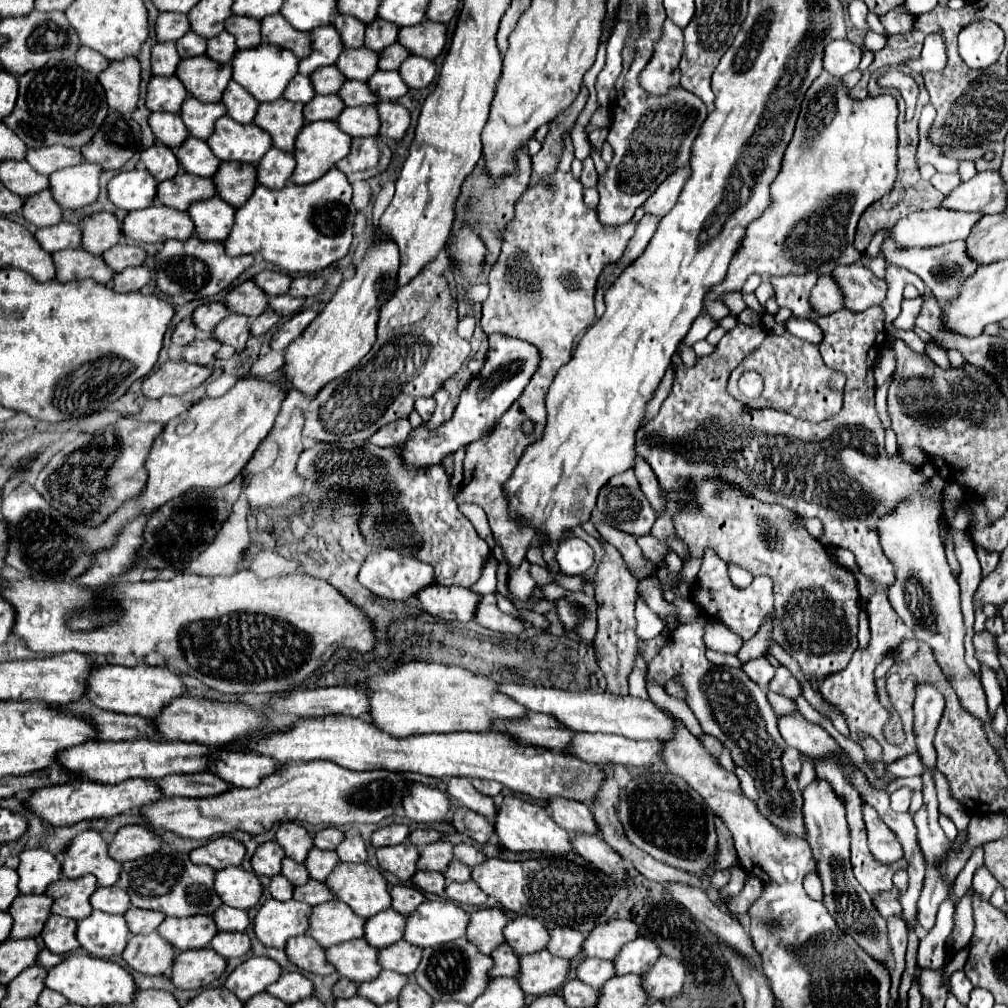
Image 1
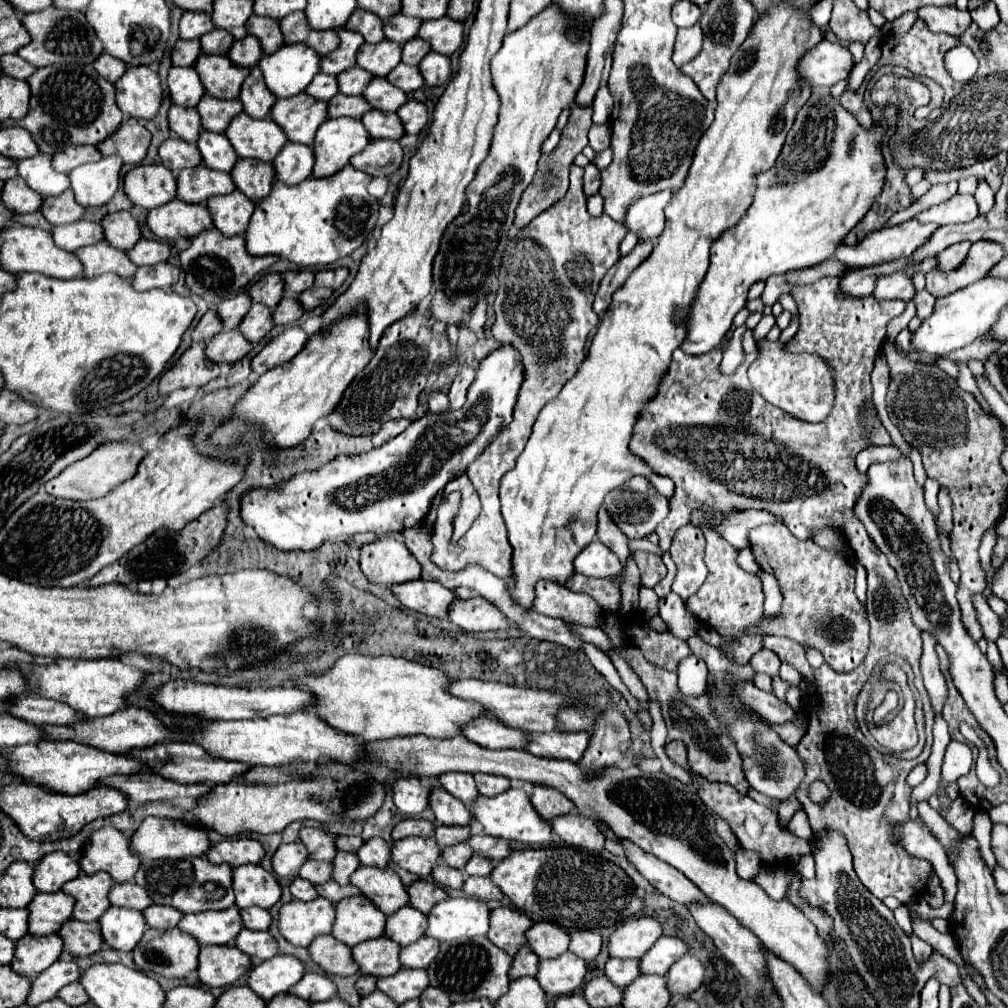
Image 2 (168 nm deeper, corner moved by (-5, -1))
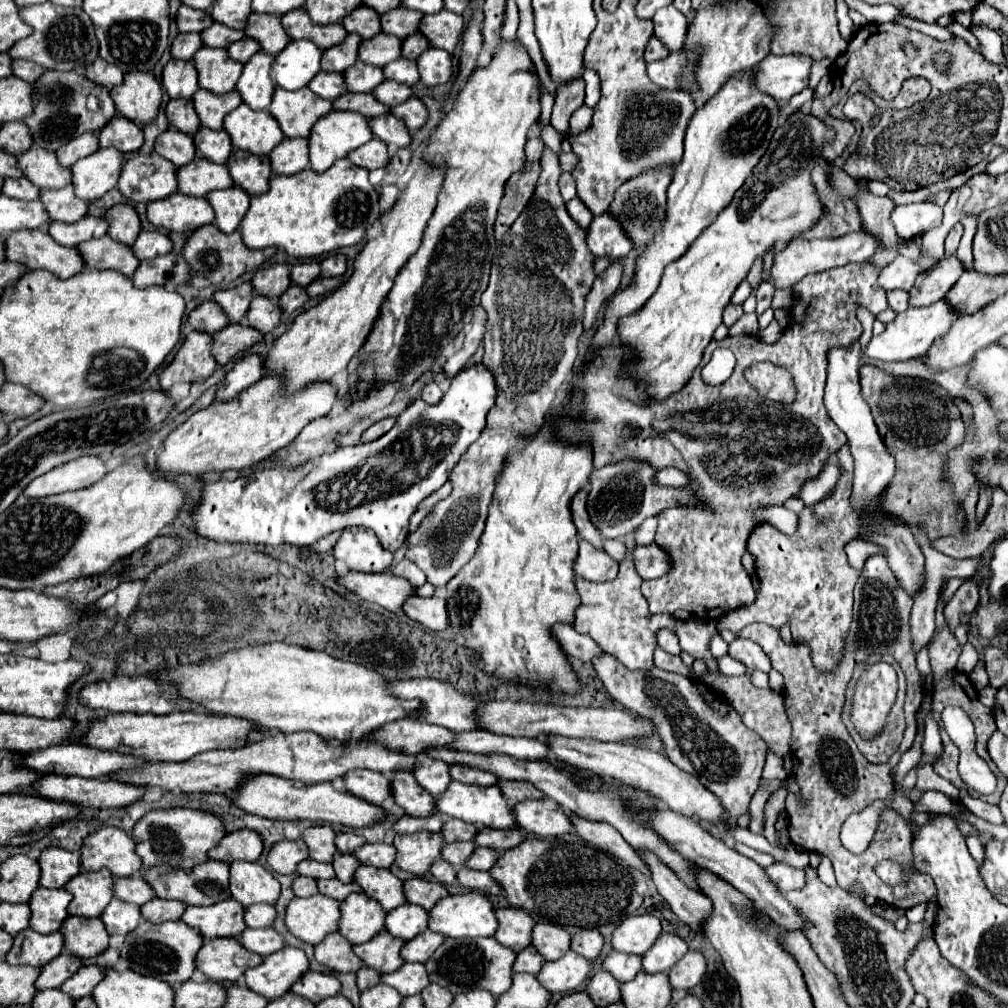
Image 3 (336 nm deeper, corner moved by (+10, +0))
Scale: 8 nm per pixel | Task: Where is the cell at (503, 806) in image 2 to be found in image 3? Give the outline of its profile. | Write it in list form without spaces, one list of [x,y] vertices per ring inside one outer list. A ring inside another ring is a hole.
[[[452,781],[448,785],[448,791],[444,795],[436,797],[436,809],[448,817],[472,823],[476,827],[490,827],[490,829],[516,829],[516,819],[504,799],[504,793],[500,791],[498,785],[492,787],[472,787],[466,783],[456,783]]]

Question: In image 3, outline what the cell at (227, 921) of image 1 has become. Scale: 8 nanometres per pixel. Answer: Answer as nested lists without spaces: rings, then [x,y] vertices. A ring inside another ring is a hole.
[[[252,905],[244,909],[244,921],[248,927],[270,927],[276,917],[272,905]]]

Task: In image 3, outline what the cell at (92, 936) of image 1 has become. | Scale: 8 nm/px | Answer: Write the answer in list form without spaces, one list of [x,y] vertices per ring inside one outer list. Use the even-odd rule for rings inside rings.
[[[112,899],[104,909],[104,913],[100,915],[100,919],[104,921],[108,935],[128,935],[138,927],[142,915],[140,915],[140,907],[132,903],[124,903],[120,899]]]

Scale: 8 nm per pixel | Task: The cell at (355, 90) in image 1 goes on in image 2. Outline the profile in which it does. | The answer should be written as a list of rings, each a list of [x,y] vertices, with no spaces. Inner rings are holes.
[[[375,78],[363,92],[363,96],[375,106],[377,110],[389,110],[397,112],[397,108],[385,108],[385,106],[403,106],[409,100],[409,94],[403,92],[401,88],[393,86],[387,78]]]

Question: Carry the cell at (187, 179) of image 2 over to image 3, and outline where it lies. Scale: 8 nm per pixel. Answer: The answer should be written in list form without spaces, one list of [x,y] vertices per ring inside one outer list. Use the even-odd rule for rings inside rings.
[[[196,157],[192,163],[180,167],[176,171],[178,191],[190,197],[204,197],[214,189],[232,187],[232,177],[228,175],[228,167],[216,165],[204,157]]]

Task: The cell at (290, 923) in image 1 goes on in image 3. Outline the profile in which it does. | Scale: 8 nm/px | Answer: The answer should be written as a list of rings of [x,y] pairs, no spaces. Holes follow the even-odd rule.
[[[320,893],[306,899],[294,897],[286,907],[284,925],[296,939],[316,945],[328,933],[338,929],[338,905],[340,903],[336,899],[324,897]]]

